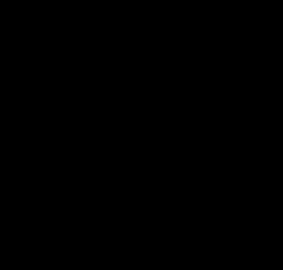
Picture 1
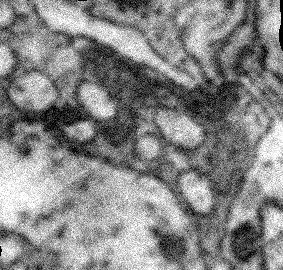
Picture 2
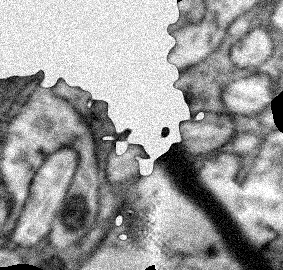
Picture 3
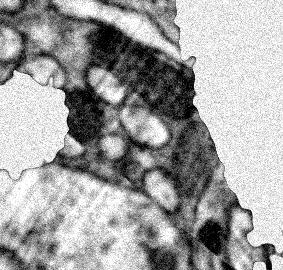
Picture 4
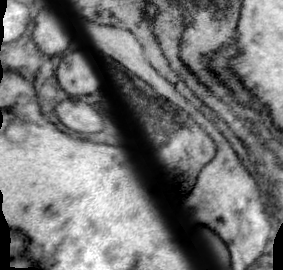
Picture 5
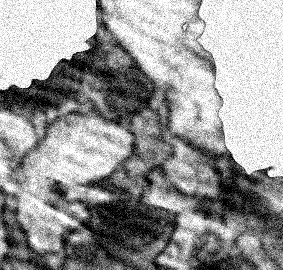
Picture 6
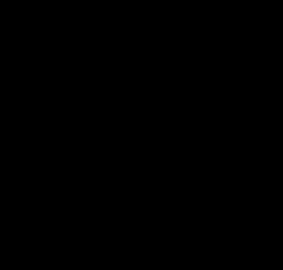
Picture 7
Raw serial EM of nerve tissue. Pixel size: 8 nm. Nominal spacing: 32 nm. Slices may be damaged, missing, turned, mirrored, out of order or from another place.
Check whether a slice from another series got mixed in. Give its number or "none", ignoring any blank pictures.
6

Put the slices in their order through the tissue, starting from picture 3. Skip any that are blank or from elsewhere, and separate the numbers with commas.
3, 5, 2, 4

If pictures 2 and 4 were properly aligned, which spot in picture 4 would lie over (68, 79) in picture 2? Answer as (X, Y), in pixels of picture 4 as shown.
(78, 63)

